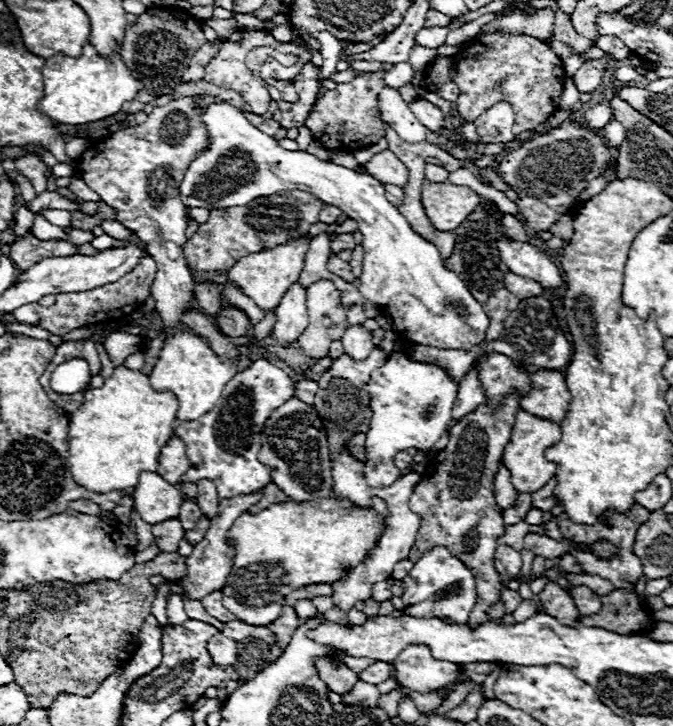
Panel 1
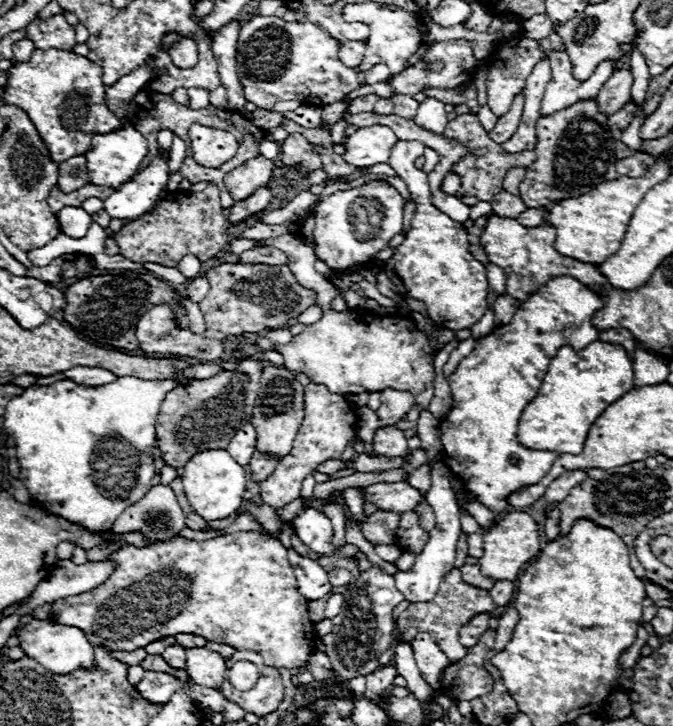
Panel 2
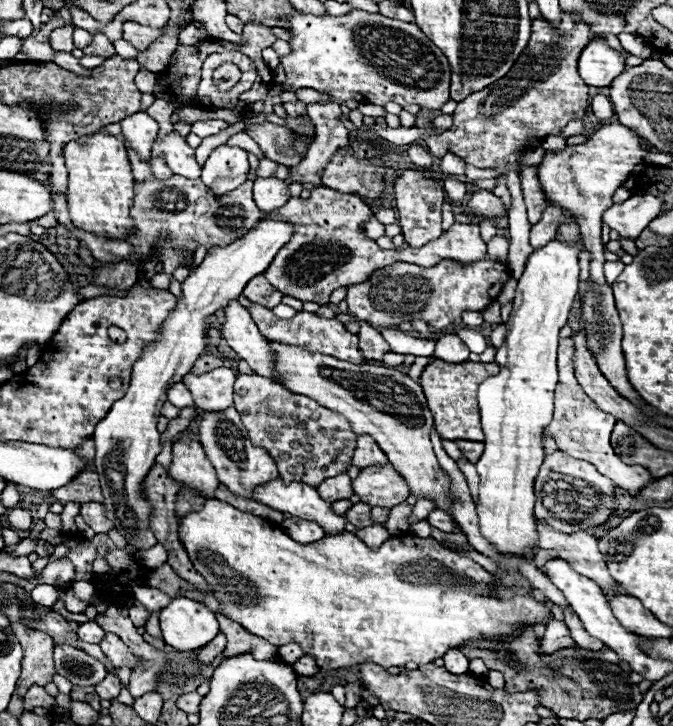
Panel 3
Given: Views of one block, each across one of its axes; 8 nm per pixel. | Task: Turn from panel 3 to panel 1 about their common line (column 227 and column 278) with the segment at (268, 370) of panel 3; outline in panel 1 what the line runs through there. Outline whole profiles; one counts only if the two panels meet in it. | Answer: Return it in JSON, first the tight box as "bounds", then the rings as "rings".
{"bounds":[270,282,308,346],"rings":[[[300,282],[292,284],[292,288],[288,288],[288,292],[284,294],[280,304],[276,306],[276,318],[278,320],[270,336],[278,340],[282,346],[296,342],[298,336],[306,330],[308,326],[306,288]]]}

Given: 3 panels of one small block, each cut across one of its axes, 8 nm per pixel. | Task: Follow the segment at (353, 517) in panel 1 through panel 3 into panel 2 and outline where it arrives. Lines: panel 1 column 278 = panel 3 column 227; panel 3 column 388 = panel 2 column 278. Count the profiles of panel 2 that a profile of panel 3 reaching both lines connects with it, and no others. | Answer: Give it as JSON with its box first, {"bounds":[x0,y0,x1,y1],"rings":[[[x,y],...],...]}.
{"bounds":[52,532,316,668],"rings":[[[234,532],[234,534],[226,534],[226,536],[216,536],[216,538],[210,538],[210,540],[172,538],[172,540],[166,540],[166,542],[156,542],[156,544],[146,546],[146,548],[136,548],[132,544],[126,544],[126,546],[118,548],[116,552],[112,552],[110,560],[116,564],[116,568],[104,584],[100,584],[98,588],[94,588],[90,592],[68,596],[68,598],[52,604],[52,620],[56,620],[58,624],[80,628],[92,644],[106,646],[106,648],[112,648],[112,650],[136,650],[136,648],[146,648],[152,640],[160,640],[164,636],[176,636],[176,634],[184,632],[184,634],[204,636],[206,640],[212,640],[216,644],[228,644],[236,650],[260,652],[262,658],[264,658],[264,664],[274,666],[274,668],[302,668],[302,666],[306,666],[310,654],[314,652],[316,630],[314,630],[314,622],[308,618],[308,600],[302,598],[298,588],[296,588],[294,568],[288,562],[288,554],[286,554],[284,546],[280,544],[278,538],[274,538],[270,534],[264,534],[264,532]]]}

